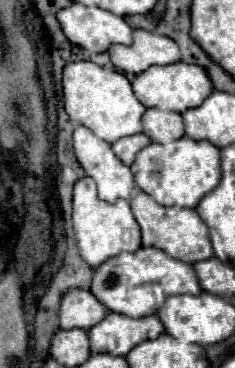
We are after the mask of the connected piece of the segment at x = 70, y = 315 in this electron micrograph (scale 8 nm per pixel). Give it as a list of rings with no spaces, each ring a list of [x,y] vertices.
[[[74,288],[62,296],[58,314],[60,314],[60,328],[88,330],[92,328],[92,324],[98,324],[106,316],[106,308],[90,290]]]

